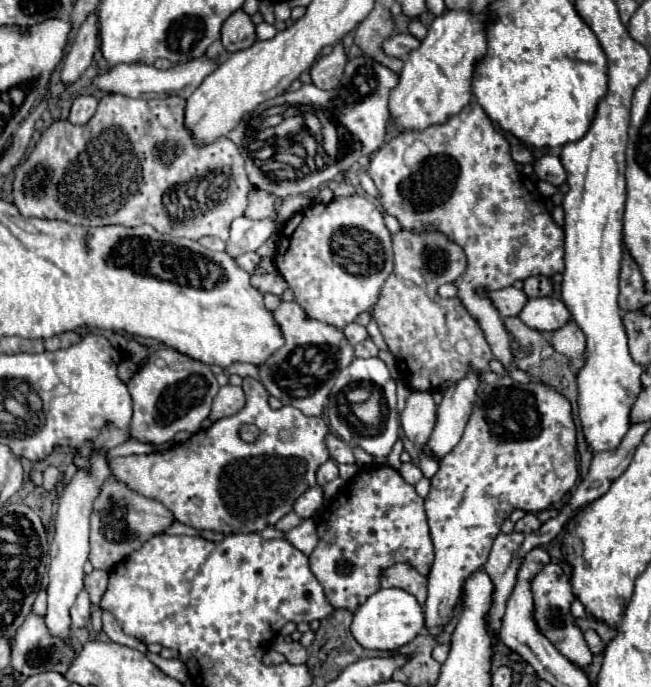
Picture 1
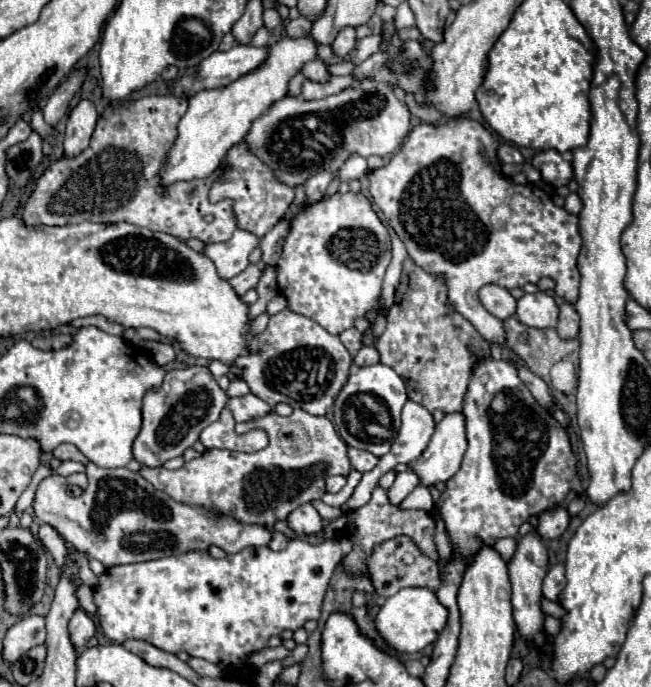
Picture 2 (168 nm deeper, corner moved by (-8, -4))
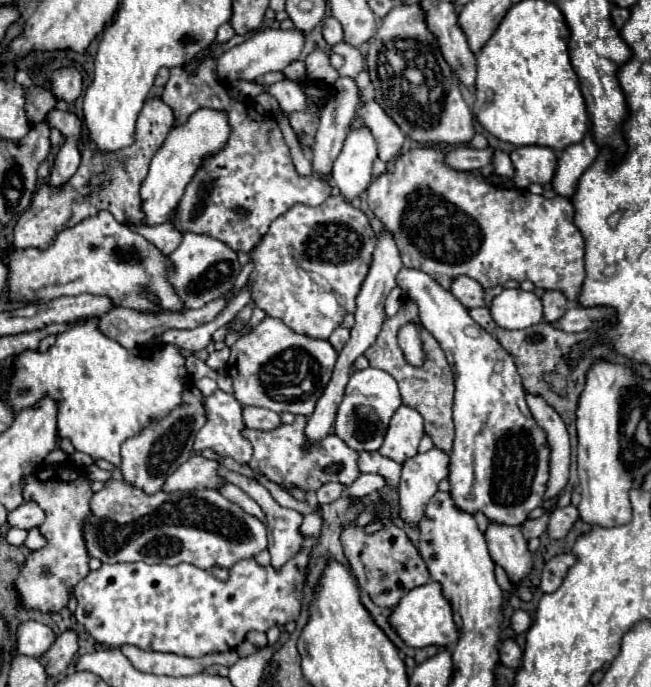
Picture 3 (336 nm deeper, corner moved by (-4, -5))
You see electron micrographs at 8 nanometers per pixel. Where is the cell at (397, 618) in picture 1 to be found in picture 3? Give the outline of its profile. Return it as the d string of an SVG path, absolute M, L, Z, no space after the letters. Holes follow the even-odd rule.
M428 582L424 586L418 586L402 596L402 600L396 604L388 618L394 632L404 640L410 648L424 648L424 646L454 646L458 640L458 630L452 620L452 608L442 596L442 588L438 582Z

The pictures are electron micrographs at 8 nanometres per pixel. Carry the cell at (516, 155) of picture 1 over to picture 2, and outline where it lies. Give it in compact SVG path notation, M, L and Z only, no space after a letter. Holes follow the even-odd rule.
M502 143L496 151L496 157L500 159L500 163L522 163L524 157L522 153L518 151L518 147L510 145L510 143Z

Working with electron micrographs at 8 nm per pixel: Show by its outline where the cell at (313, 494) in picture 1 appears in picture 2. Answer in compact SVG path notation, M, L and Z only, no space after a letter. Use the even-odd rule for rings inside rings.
M304 503L298 509L294 509L286 523L296 535L314 535L322 531L322 519L318 511L312 507L312 503Z

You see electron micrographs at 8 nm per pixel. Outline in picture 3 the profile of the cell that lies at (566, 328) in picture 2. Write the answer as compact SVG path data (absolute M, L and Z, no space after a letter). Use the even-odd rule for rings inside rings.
M550 290L550 292L546 292L544 296L542 296L542 304L544 304L544 320L546 322L556 322L556 320L560 320L564 314L566 314L566 310L568 310L568 300L566 300L566 296L562 294L562 292L558 292L558 290Z

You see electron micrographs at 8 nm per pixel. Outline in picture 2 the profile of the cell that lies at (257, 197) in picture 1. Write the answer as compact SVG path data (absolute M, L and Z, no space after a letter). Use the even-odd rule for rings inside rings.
M240 141L226 153L224 171L214 181L208 197L212 203L230 199L238 227L246 229L248 233L254 233L256 237L264 237L290 207L294 199L294 189L278 181L274 177L274 171L250 151L250 145L246 141Z

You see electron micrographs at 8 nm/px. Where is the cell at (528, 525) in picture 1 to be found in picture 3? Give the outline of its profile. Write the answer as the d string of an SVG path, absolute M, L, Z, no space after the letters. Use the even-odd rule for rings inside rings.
M574 506L556 508L548 522L548 536L550 538L564 538L572 524L578 520L578 510Z

